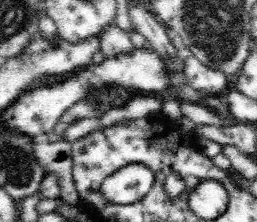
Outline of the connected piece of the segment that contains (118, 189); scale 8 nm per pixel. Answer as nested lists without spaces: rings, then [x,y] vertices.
[[[133,163],[107,176],[101,193],[113,204],[133,204],[148,195],[153,183],[153,171],[142,163]]]

